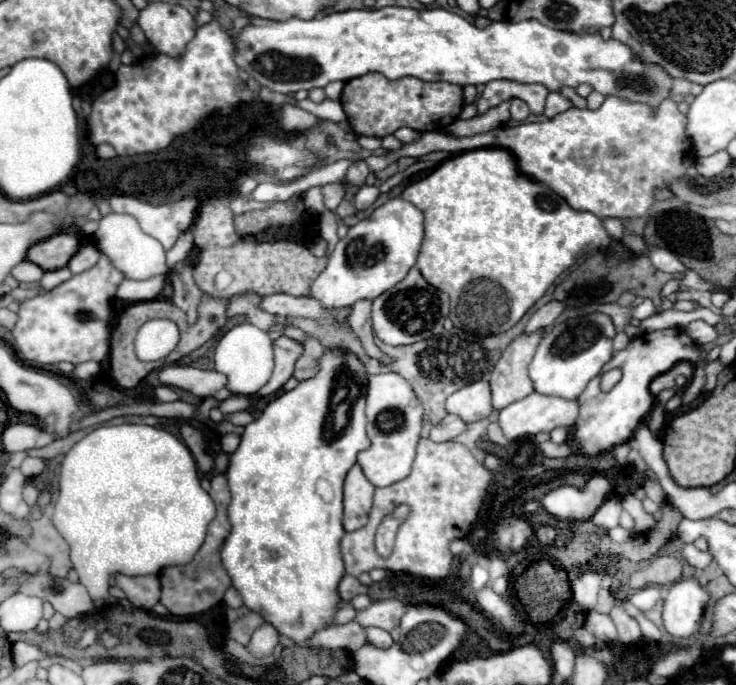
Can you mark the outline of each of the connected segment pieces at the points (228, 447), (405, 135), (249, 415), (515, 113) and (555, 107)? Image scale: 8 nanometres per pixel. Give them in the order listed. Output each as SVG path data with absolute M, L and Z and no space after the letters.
M226 434L226 436L222 436L222 440L220 440L220 446L222 446L222 450L224 450L226 454L232 454L232 452L238 448L238 444L240 444L240 436L238 436L238 434Z
M398 128L398 130L394 132L394 136L396 136L402 144L412 144L412 142L416 142L422 134L416 132L416 130L412 130L412 128Z
M242 410L242 412L236 412L236 414L230 414L230 416L226 416L230 422L234 422L234 424L238 424L238 426L246 426L248 422L252 422L254 418L256 418L256 414L254 412L248 412L248 410Z
M512 98L512 106L510 106L510 116L512 116L512 120L522 122L522 120L526 120L528 114L530 114L530 108L526 106L526 102L524 102L524 100L518 100L518 98Z
M552 92L552 94L548 94L548 98L546 98L544 114L560 114L560 112L564 112L564 110L568 110L568 108L572 108L572 102L570 102L568 98L564 98L562 94Z

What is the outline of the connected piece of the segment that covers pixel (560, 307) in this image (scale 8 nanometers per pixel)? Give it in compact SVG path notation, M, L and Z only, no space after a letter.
M552 300L548 304L544 304L542 308L538 308L532 318L528 320L528 326L526 326L526 332L534 332L538 328L548 328L556 322L556 318L564 312L564 302L558 302L558 300Z

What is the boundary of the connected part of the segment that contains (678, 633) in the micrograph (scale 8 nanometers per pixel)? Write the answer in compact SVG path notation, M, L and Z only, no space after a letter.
M696 578L680 580L670 586L664 600L664 628L674 638L690 638L700 630L700 620L704 606L708 602L708 592Z

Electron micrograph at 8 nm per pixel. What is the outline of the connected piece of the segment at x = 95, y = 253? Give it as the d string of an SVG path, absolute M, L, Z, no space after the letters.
M84 244L76 252L76 256L68 262L68 268L70 268L72 274L82 274L82 272L90 270L96 264L98 258L100 258L100 250L96 246L92 246L92 244Z

